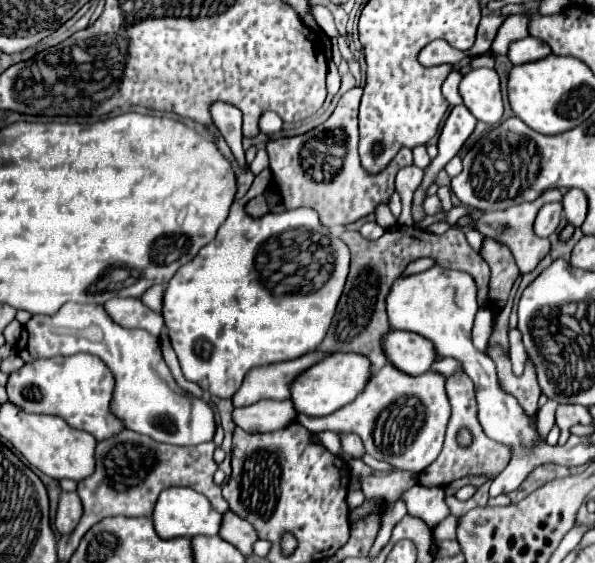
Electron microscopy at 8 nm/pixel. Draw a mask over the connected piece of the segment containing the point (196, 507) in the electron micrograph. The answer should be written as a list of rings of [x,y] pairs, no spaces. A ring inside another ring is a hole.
[[[170,487],[170,489],[164,489],[160,493],[160,497],[158,497],[156,505],[154,505],[152,521],[154,521],[156,533],[162,539],[172,539],[172,537],[192,539],[196,535],[218,535],[222,515],[216,509],[212,509],[210,501],[206,497],[202,497],[200,493],[196,493],[194,489]]]

